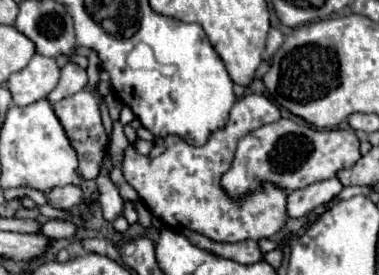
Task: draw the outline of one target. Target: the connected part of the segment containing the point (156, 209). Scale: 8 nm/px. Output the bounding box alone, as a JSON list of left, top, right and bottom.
[122,93,288,243]

